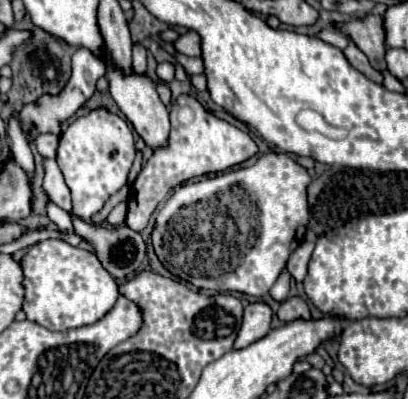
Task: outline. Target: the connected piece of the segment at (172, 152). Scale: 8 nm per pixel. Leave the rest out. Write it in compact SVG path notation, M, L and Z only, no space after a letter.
M182 94L172 102L170 122L172 122L172 128L170 128L168 144L164 148L154 150L152 158L146 162L146 166L142 168L142 172L130 186L126 224L136 232L146 228L152 212L168 196L168 192L174 186L178 186L194 176L228 170L258 152L258 146L246 132L242 132L240 128L228 124L226 120L220 120L214 114L210 114L190 94Z

